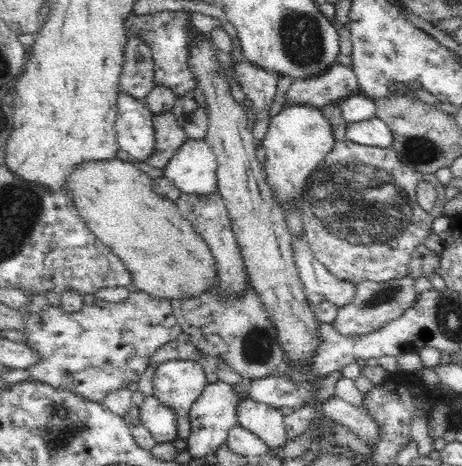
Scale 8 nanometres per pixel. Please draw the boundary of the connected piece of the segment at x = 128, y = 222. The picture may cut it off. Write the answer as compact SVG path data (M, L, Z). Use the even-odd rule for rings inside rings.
M115 157L76 166L78 169L65 181L71 204L77 207L83 221L87 221L87 227L93 235L125 264L127 272L131 274L133 290L170 302L203 295L218 281L218 268L209 244L193 229L191 222L182 216L177 203L153 192L152 178L132 164Z

